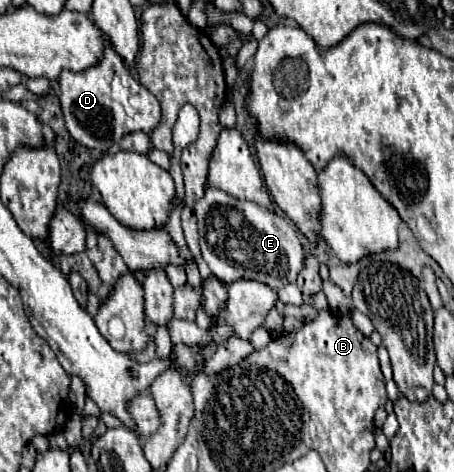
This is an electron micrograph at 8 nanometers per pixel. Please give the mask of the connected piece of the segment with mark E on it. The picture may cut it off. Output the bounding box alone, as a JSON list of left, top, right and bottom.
[194,187,304,291]

